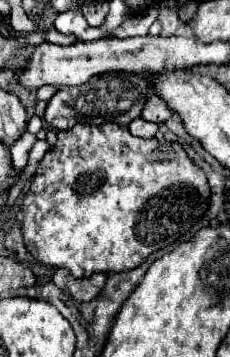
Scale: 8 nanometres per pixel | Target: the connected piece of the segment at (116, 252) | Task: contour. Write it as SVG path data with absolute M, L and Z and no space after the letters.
M78 123L78 127L72 127L68 131L58 131L58 143L38 163L38 169L32 179L32 187L22 199L22 233L24 233L24 243L28 247L28 251L44 265L64 267L74 277L90 277L94 273L110 273L110 271L120 273L120 271L130 271L130 269L138 267L154 251L164 249L164 247L176 243L186 233L190 233L204 219L208 207L210 207L210 185L206 179L206 173L186 155L184 147L180 143L134 137L134 135L130 135L130 131L126 127L116 125L116 123L104 123L104 125Z

